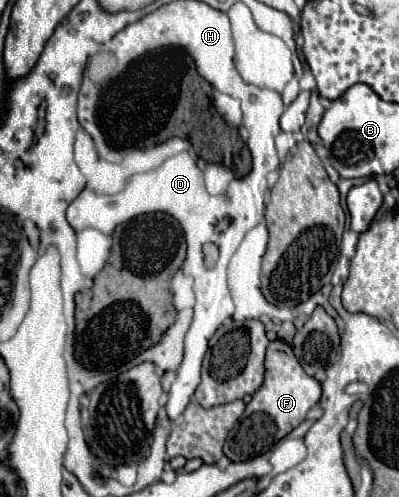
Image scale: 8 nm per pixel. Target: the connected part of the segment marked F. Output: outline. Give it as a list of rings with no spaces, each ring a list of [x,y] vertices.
[[[271,341],[265,359],[265,383],[253,395],[245,413],[229,433],[225,441],[225,455],[231,461],[247,461],[269,451],[277,441],[291,433],[301,421],[305,421],[307,411],[321,399],[321,383],[309,377],[299,365],[293,349],[285,341]]]

